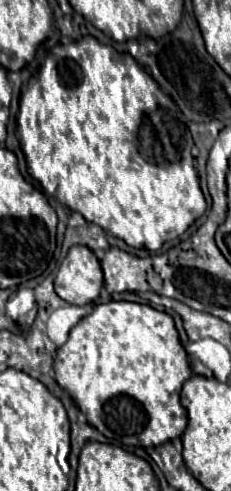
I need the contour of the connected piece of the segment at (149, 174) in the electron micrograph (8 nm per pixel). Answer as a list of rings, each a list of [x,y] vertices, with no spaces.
[[[85,37],[69,45],[59,43],[49,51],[39,75],[29,81],[27,91],[21,95],[21,105],[19,105],[19,115],[17,115],[17,133],[23,153],[25,153],[27,173],[43,187],[45,194],[48,197],[57,197],[59,203],[67,205],[71,211],[81,213],[89,223],[97,223],[105,231],[111,231],[115,237],[123,239],[129,247],[157,251],[165,241],[173,241],[179,235],[183,235],[189,229],[189,225],[195,223],[195,219],[199,219],[205,213],[207,203],[201,193],[199,179],[193,167],[193,155],[191,155],[193,141],[189,137],[187,127],[183,125],[177,105],[173,103],[173,99],[163,93],[157,82],[153,81],[153,77],[145,73],[145,69],[131,55],[117,53],[113,47],[101,45],[93,37]]]

